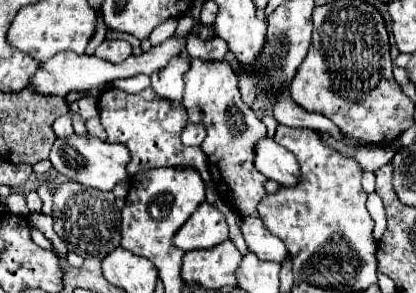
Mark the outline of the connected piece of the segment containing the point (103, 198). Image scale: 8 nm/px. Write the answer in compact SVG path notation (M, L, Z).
M63 182L53 192L53 220L55 232L65 240L69 252L83 258L103 258L121 242L121 210L115 204L113 192L93 190L77 182Z

